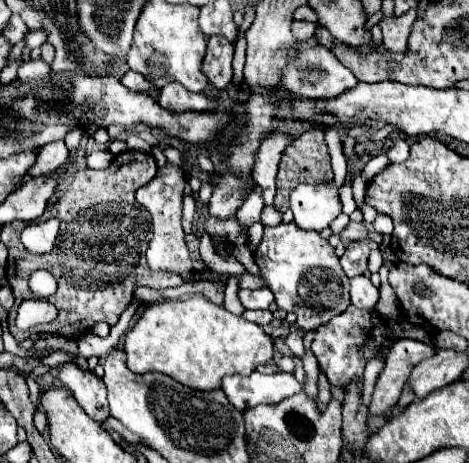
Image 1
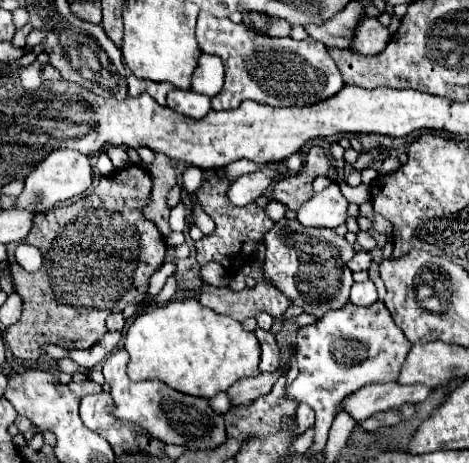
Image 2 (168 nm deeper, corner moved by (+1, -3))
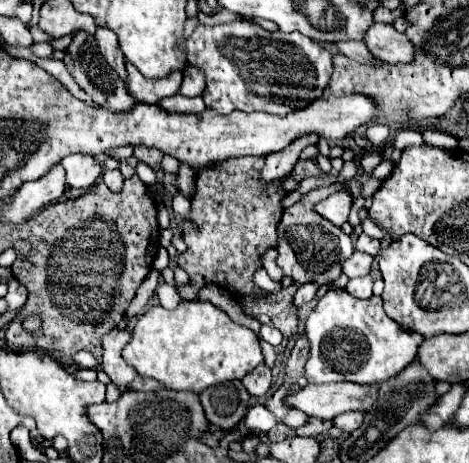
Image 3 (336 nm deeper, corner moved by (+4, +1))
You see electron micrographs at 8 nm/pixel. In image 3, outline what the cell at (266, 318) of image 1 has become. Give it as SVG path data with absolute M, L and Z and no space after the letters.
M261 364L251 374L247 374L241 382L243 382L243 386L247 388L247 392L251 396L261 398L271 388L271 370L265 364Z

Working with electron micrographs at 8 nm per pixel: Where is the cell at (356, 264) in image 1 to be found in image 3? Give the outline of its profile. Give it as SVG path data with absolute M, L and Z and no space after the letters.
M355 250L353 256L343 262L343 274L349 276L349 278L365 276L371 270L371 262L373 262L373 258L369 254L363 254L363 252Z

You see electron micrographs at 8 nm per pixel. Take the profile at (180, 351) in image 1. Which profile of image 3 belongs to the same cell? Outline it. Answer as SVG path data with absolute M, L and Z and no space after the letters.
M193 300L193 302L179 302L175 310L165 310L163 306L153 306L145 314L139 316L131 342L123 348L123 360L137 370L139 376L153 378L167 388L173 390L193 390L203 392L205 388L229 380L241 380L253 368L263 362L259 338L253 330L235 324L223 310L215 308L211 302Z

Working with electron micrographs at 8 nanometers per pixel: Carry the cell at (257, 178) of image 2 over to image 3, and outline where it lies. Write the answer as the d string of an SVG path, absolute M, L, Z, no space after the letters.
M305 134L305 138L297 138L297 142L291 142L285 150L265 156L265 166L261 170L261 178L269 182L269 180L287 176L289 170L293 170L295 162L299 160L299 152L311 144L317 144L317 142L319 142L317 134Z

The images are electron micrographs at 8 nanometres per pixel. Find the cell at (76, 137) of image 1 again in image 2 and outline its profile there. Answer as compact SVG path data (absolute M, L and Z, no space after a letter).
M54 150L48 154L44 162L36 166L36 170L26 178L26 186L22 194L14 200L16 208L32 210L34 214L44 212L46 208L54 208L54 204L64 202L68 198L74 198L88 190L92 184L92 166L88 162L88 156L76 152L76 150Z

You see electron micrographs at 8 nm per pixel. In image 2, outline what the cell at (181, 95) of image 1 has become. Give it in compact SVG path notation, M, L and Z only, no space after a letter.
M174 88L168 92L168 108L198 120L198 118L204 118L212 110L212 104L210 104L210 98L204 94L196 94L194 90L184 92L184 90Z

